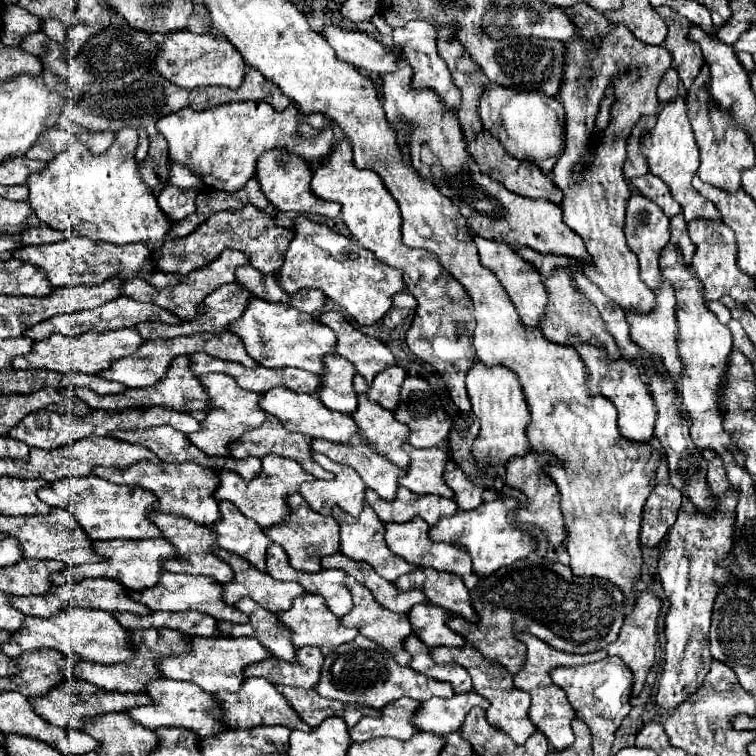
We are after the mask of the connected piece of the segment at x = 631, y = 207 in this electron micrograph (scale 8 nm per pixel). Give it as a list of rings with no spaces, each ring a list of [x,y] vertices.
[[[633,193],[627,205],[627,217],[625,217],[625,237],[627,237],[627,245],[629,249],[637,255],[639,259],[639,277],[641,281],[651,289],[657,291],[659,283],[661,283],[661,271],[659,271],[659,255],[661,249],[669,243],[669,219],[665,217],[665,213],[653,203],[647,201],[647,197]]]

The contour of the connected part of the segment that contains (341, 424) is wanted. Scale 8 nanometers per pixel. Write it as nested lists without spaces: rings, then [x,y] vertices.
[[[269,389],[267,393],[261,395],[259,407],[271,415],[275,415],[281,425],[287,431],[297,431],[309,437],[321,437],[333,443],[347,443],[351,435],[355,435],[359,429],[355,429],[355,421],[351,421],[349,415],[337,413],[327,409],[315,395],[305,395],[305,393],[291,393],[291,389]]]

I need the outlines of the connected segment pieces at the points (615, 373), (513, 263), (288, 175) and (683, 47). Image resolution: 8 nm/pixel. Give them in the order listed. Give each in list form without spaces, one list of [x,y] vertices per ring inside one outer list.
[[[577,343],[575,351],[581,355],[589,369],[589,381],[591,381],[591,393],[601,393],[619,411],[619,433],[633,441],[649,441],[653,437],[653,423],[657,417],[655,401],[641,377],[639,367],[635,361],[627,359],[611,359],[609,353],[601,347],[593,347],[591,343]]]
[[[473,237],[477,251],[479,251],[479,259],[481,265],[491,269],[495,273],[495,277],[499,279],[499,283],[505,287],[509,299],[513,301],[519,319],[523,325],[529,327],[537,327],[539,321],[543,319],[543,311],[545,311],[545,303],[547,303],[547,291],[543,289],[543,283],[539,281],[539,273],[527,263],[523,261],[509,245],[497,245],[495,241],[487,241],[483,237]]]
[[[271,151],[271,153],[263,153],[263,157],[259,157],[257,161],[257,173],[255,173],[261,191],[265,193],[267,201],[277,207],[279,211],[295,211],[295,213],[313,213],[313,215],[323,215],[329,219],[337,217],[339,211],[339,203],[331,203],[331,201],[315,201],[315,197],[311,197],[311,189],[307,189],[307,181],[311,181],[311,167],[307,161],[303,161],[303,157],[287,153],[287,151]]]
[[[659,7],[657,11],[665,19],[667,29],[669,29],[667,31],[667,39],[665,39],[665,47],[673,55],[671,67],[679,73],[679,79],[683,81],[685,89],[689,91],[693,79],[697,77],[699,69],[705,63],[703,53],[701,53],[701,47],[695,41],[689,39],[691,23],[687,21],[687,17],[679,15],[671,7]]]

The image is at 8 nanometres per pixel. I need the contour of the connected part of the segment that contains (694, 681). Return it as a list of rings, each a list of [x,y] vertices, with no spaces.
[[[711,449],[702,451],[702,456],[709,462],[707,481],[711,493],[719,497],[721,511],[715,517],[707,517],[701,513],[681,515],[669,531],[669,541],[659,557],[659,577],[669,599],[669,611],[665,615],[665,665],[663,677],[659,681],[659,693],[655,699],[657,715],[671,715],[683,701],[687,701],[703,683],[705,675],[711,669],[713,657],[709,655],[709,621],[713,611],[715,593],[719,593],[719,585],[727,585],[731,575],[717,565],[731,551],[731,533],[735,525],[735,507],[737,507],[737,491],[729,487],[725,463]]]

